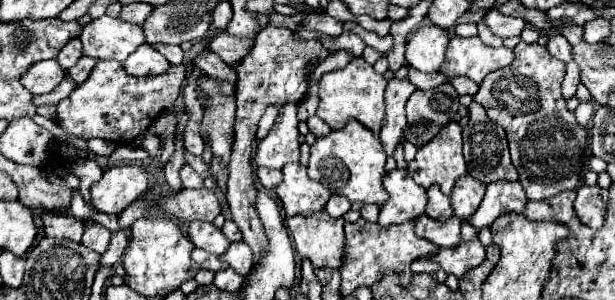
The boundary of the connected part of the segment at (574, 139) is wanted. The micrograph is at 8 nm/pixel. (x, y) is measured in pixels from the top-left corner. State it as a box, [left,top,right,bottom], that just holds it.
[473,42,587,200]

